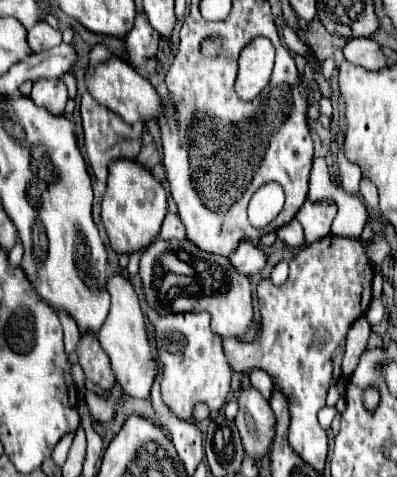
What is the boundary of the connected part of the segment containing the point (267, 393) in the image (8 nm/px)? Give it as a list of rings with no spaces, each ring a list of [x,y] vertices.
[[[255,369],[249,373],[249,379],[251,379],[251,385],[265,397],[265,399],[271,399],[271,393],[273,393],[273,381],[271,377],[261,371],[261,369]]]

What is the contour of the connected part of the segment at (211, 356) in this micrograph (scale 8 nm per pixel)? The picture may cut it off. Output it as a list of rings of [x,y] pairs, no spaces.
[[[153,309],[147,313],[155,327],[159,361],[163,363],[163,403],[185,421],[193,421],[193,409],[199,403],[211,407],[211,411],[221,409],[229,391],[231,369],[223,353],[223,339],[209,327],[209,313],[175,313],[167,317],[157,315]]]

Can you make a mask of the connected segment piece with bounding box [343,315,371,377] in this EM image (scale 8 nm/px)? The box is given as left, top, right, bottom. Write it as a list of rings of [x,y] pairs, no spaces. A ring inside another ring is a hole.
[[[365,315],[349,327],[349,335],[345,337],[345,353],[343,353],[343,377],[351,377],[353,369],[357,367],[361,355],[367,349],[367,339],[371,333],[371,325]]]

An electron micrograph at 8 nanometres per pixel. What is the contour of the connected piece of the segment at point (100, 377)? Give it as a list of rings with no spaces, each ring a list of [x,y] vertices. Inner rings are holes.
[[[85,333],[81,337],[81,343],[79,343],[79,365],[83,367],[83,373],[85,373],[87,381],[91,381],[99,389],[111,393],[113,383],[115,383],[115,375],[111,371],[109,357],[101,349],[97,337],[91,335],[91,333]]]

